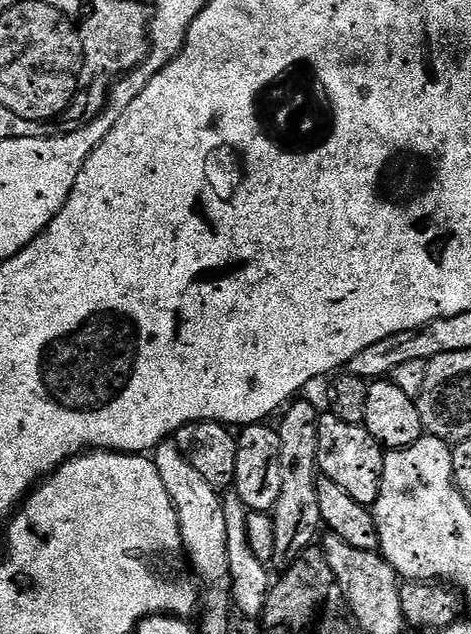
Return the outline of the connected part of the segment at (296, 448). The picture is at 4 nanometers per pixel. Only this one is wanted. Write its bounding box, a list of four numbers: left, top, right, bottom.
[271,400,321,568]

